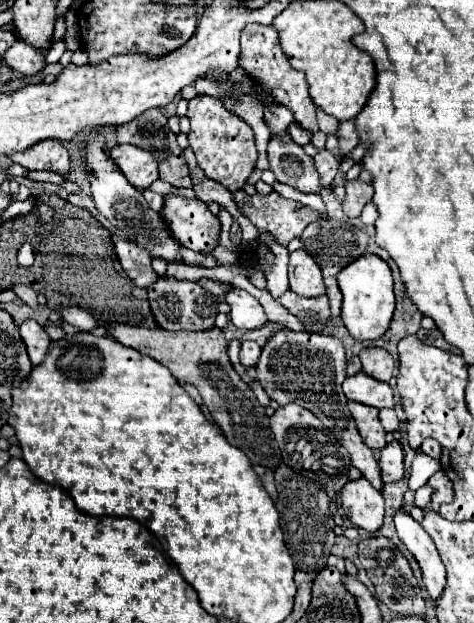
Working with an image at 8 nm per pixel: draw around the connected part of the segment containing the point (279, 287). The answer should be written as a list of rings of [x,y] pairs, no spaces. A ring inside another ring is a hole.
[[[261,235],[263,243],[267,243],[271,247],[271,251],[275,253],[275,265],[271,271],[265,273],[267,277],[267,291],[271,293],[273,299],[279,299],[287,289],[289,289],[289,281],[287,281],[287,261],[289,261],[289,251],[281,245],[275,243],[273,235]]]

